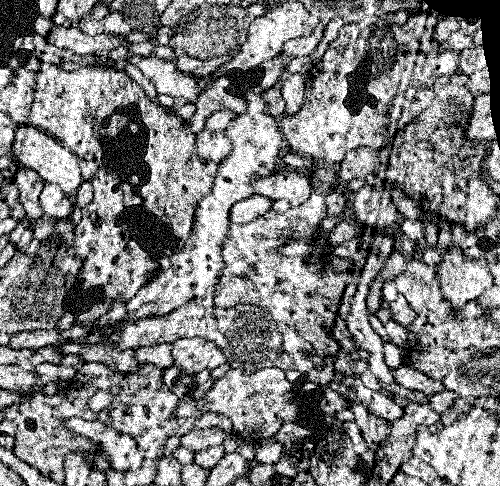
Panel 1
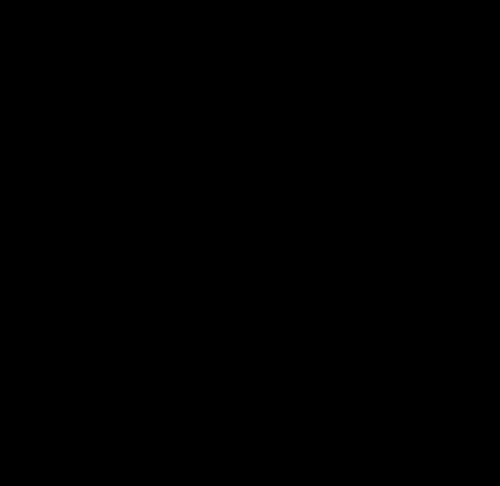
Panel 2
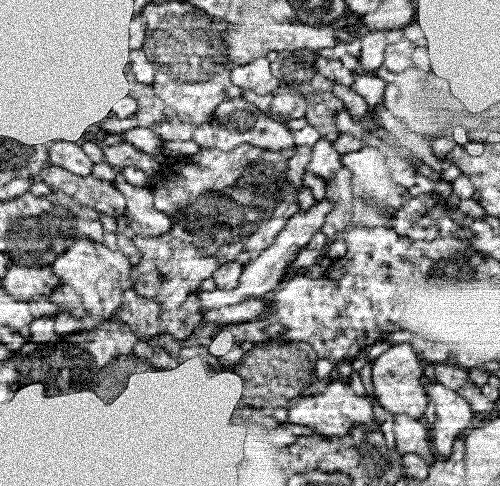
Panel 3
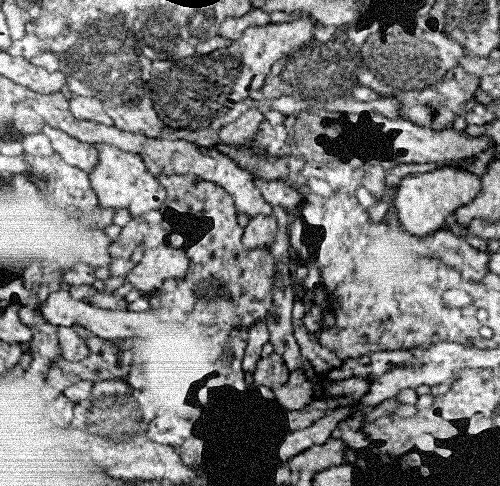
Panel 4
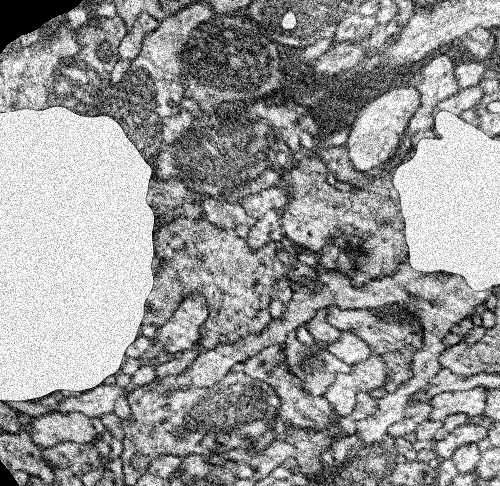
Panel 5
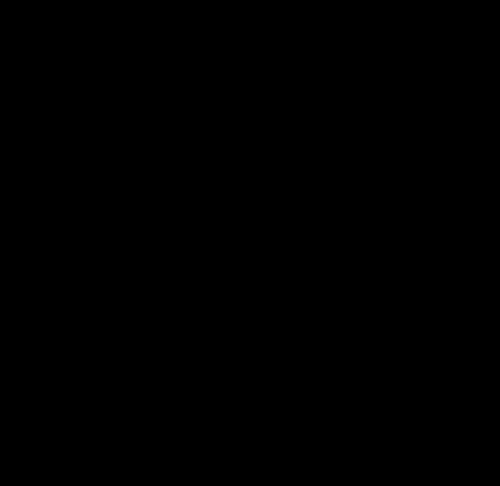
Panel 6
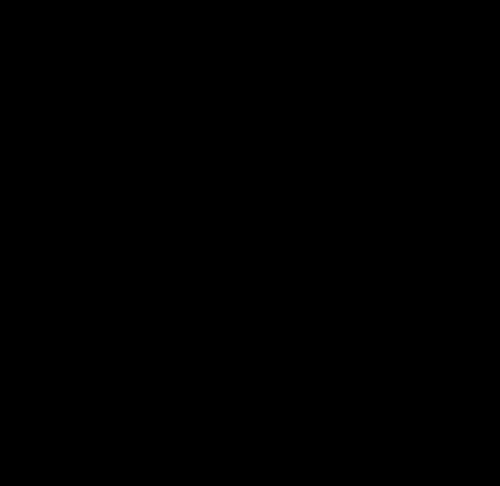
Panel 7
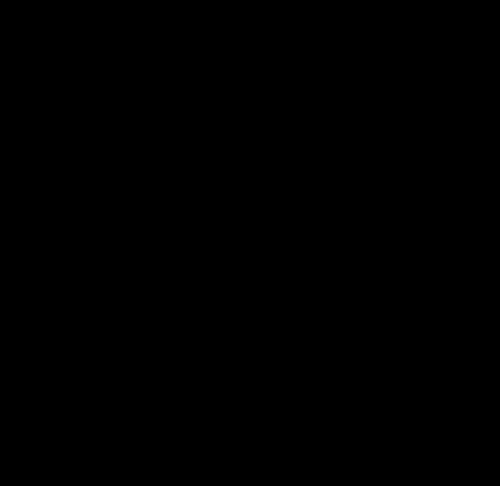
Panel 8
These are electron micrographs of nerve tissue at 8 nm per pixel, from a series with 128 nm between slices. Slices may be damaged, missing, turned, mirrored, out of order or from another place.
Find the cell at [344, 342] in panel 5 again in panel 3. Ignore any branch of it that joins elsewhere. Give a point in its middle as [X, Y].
[379, 199]

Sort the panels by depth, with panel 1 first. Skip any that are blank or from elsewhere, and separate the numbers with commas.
1, 3, 4, 5

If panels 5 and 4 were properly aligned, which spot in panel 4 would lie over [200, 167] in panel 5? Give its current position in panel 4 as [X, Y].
[237, 152]

